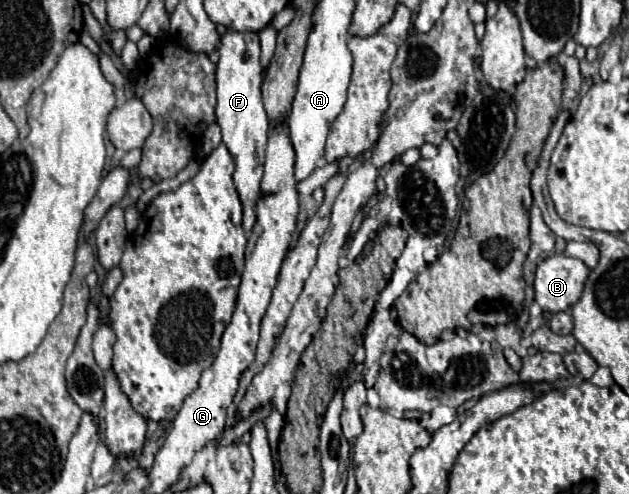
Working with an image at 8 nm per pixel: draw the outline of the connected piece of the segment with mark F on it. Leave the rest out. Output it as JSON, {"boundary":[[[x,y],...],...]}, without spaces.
{"boundary":[[[225,32],[219,44],[219,62],[217,62],[217,124],[221,126],[223,142],[235,158],[233,182],[243,202],[243,228],[249,232],[255,222],[255,200],[259,198],[265,148],[269,136],[269,120],[261,102],[261,82],[263,68],[259,62],[261,46],[257,32]]]}

